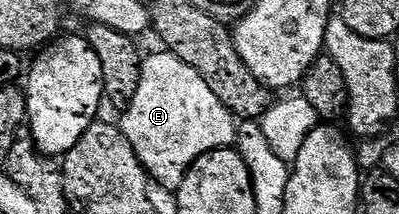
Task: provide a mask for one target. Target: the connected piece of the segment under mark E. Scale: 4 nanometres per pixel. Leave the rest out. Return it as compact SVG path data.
M167 51L155 57L142 59L142 77L139 79L139 88L129 107L122 111L119 127L127 138L127 142L131 142L150 181L176 193L187 170L199 157L216 148L228 148L238 143L236 123L238 124L238 121L233 113L227 106L223 106L223 102L219 102L219 98L215 98L211 86L203 82L201 75L191 66L187 66L187 62L180 60L174 52Z

